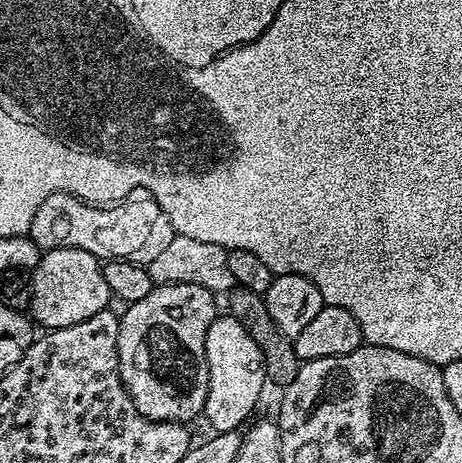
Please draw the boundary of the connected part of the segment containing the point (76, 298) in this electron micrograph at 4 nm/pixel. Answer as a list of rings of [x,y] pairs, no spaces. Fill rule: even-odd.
[[[58,247],[57,250],[44,250],[40,255],[40,262],[31,271],[30,285],[30,314],[35,325],[44,326],[40,328],[45,331],[70,328],[70,324],[90,320],[90,316],[109,309],[113,301],[101,260],[82,248]]]

